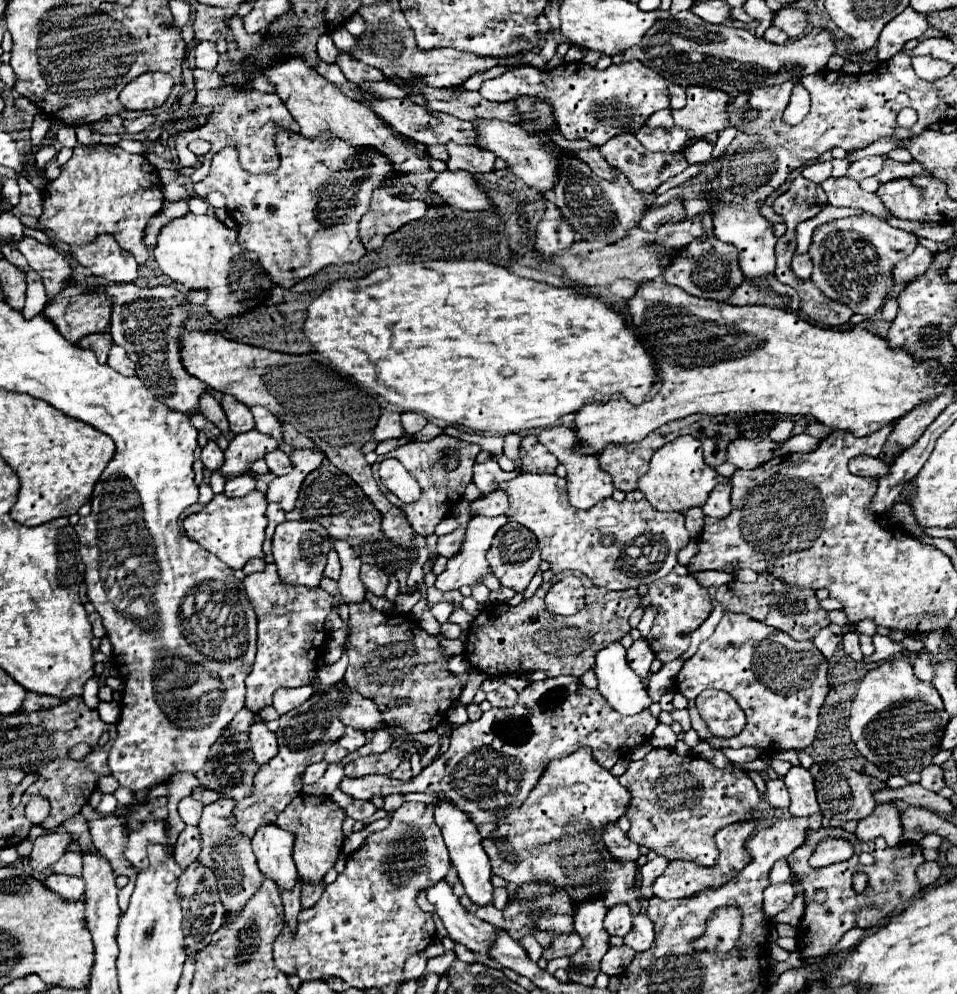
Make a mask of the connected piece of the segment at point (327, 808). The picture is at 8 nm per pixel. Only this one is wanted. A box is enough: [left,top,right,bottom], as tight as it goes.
[277,795,347,881]

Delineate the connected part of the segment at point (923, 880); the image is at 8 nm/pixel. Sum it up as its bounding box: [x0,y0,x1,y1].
[917,863,941,887]

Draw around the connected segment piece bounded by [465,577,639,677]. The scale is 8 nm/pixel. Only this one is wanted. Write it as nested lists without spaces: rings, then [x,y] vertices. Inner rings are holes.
[[[583,577],[585,585],[585,607],[573,617],[561,615],[545,615],[543,621],[527,621],[521,623],[521,615],[515,613],[517,607],[507,603],[489,603],[473,621],[467,643],[465,657],[469,663],[493,677],[527,673],[543,669],[549,677],[573,675],[581,677],[595,663],[595,653],[607,645],[607,641],[619,641],[625,633],[629,633],[629,615],[639,605],[639,597],[635,589],[627,591],[609,591],[593,585],[587,577]],[[599,629],[599,631],[595,631]],[[547,655],[547,659],[543,659]]]

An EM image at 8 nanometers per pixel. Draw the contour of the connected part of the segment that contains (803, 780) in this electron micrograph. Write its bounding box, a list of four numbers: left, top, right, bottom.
[785,767,821,817]

